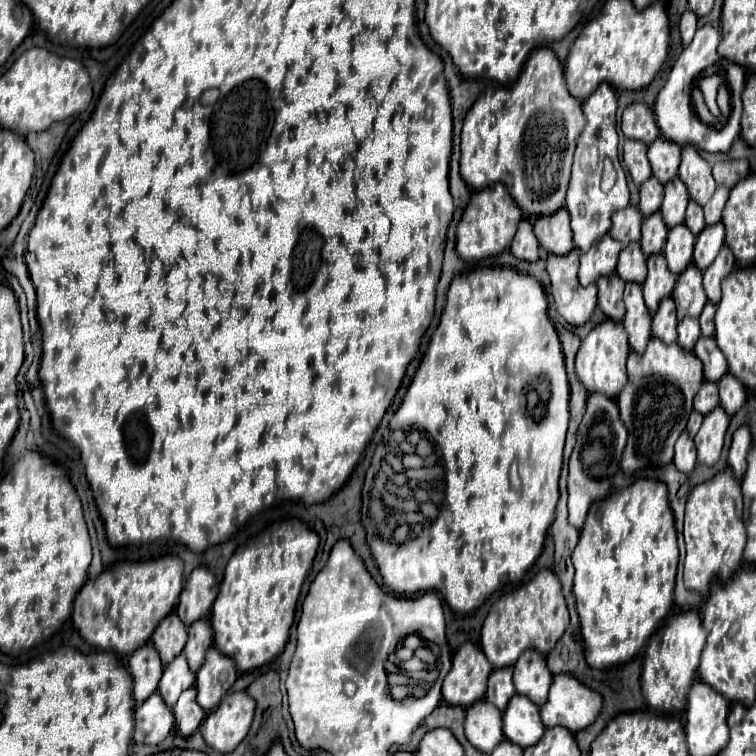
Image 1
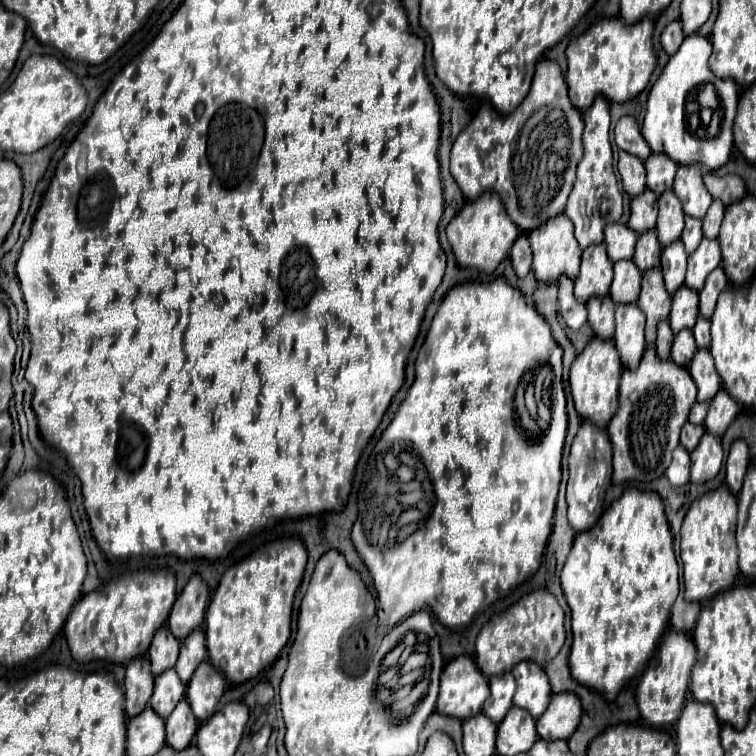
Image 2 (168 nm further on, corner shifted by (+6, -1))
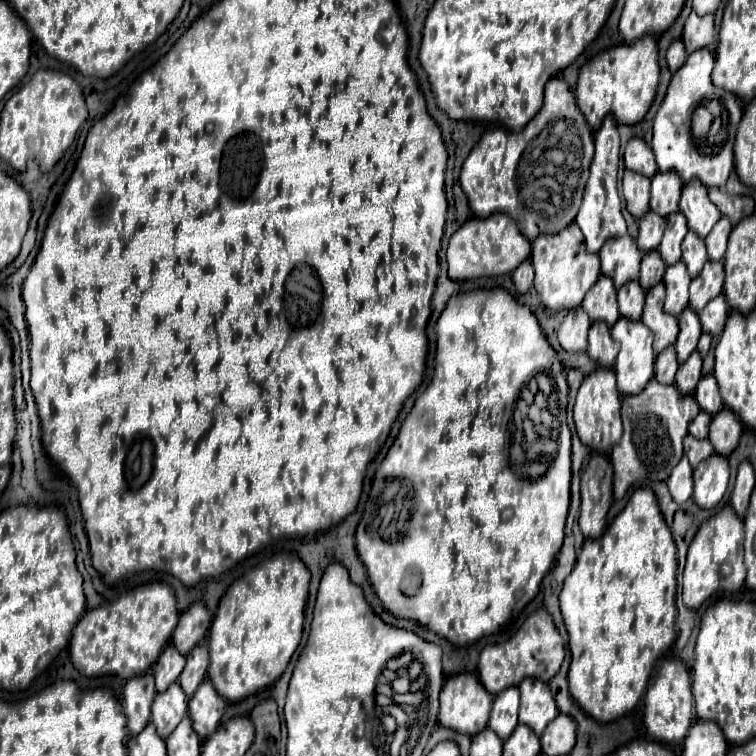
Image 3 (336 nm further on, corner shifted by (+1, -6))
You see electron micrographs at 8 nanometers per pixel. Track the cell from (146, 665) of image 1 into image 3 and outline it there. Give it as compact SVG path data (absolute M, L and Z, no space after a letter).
M150 672L134 676L124 686L124 714L128 718L130 736L138 736L150 722L150 706L156 696L154 676Z

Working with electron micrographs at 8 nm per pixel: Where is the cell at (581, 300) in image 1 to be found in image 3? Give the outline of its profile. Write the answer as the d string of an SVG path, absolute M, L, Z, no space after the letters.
M574 308L566 314L560 330L558 330L558 342L566 352L584 352L586 350L586 338L588 328L592 326L590 318L582 308Z

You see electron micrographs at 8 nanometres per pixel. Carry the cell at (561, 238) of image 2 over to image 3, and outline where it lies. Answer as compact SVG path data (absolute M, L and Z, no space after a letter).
M570 224L568 228L556 234L542 234L532 240L530 260L536 270L534 288L540 296L540 304L552 314L560 310L568 312L572 308L578 308L584 294L596 284L600 276L600 256L586 252L584 236L576 224Z

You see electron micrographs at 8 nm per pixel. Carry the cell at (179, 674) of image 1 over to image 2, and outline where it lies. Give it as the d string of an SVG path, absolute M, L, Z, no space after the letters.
M173 669L163 671L163 675L155 677L155 691L151 695L151 707L159 711L161 717L169 717L175 705L183 697L185 697L185 685Z

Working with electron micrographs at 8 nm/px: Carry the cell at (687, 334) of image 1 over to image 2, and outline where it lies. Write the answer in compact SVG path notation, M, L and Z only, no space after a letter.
M691 329L687 331L679 331L673 339L673 349L671 349L671 359L677 363L677 365L683 365L683 367L689 367L693 355L697 351L697 345L695 345L695 339L691 335Z

